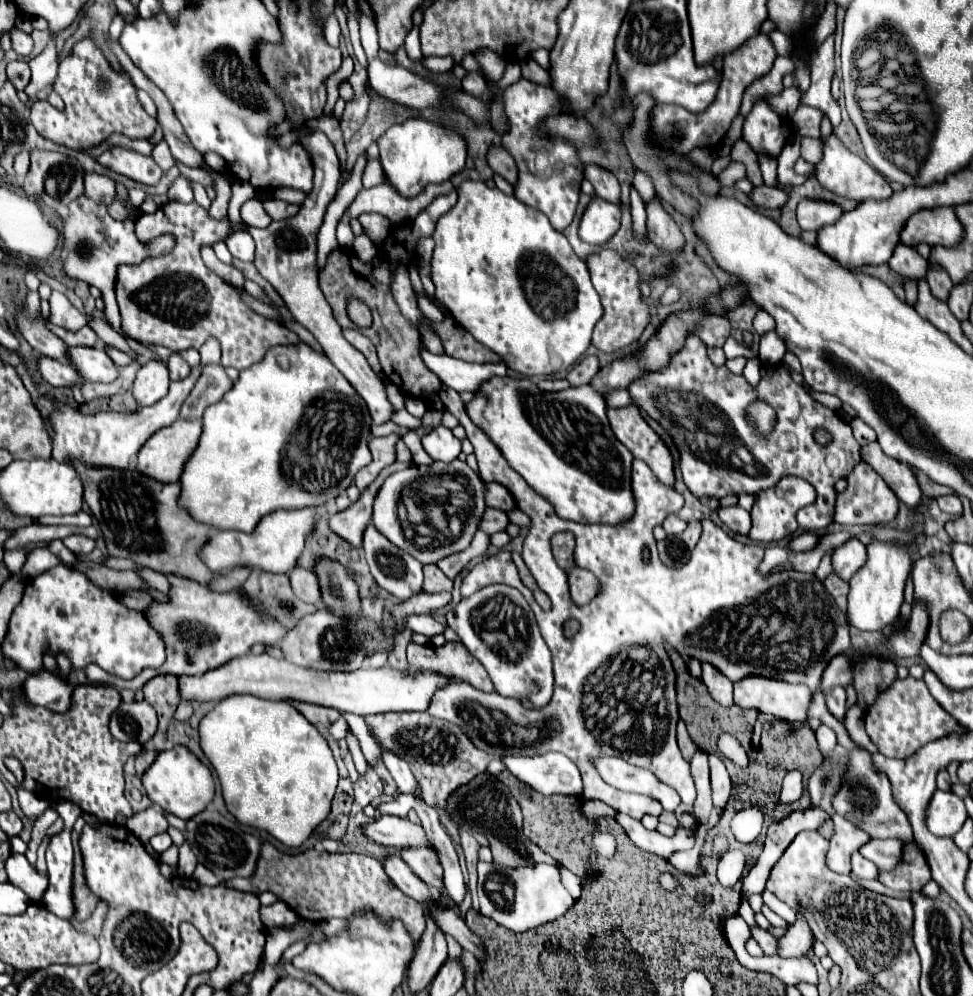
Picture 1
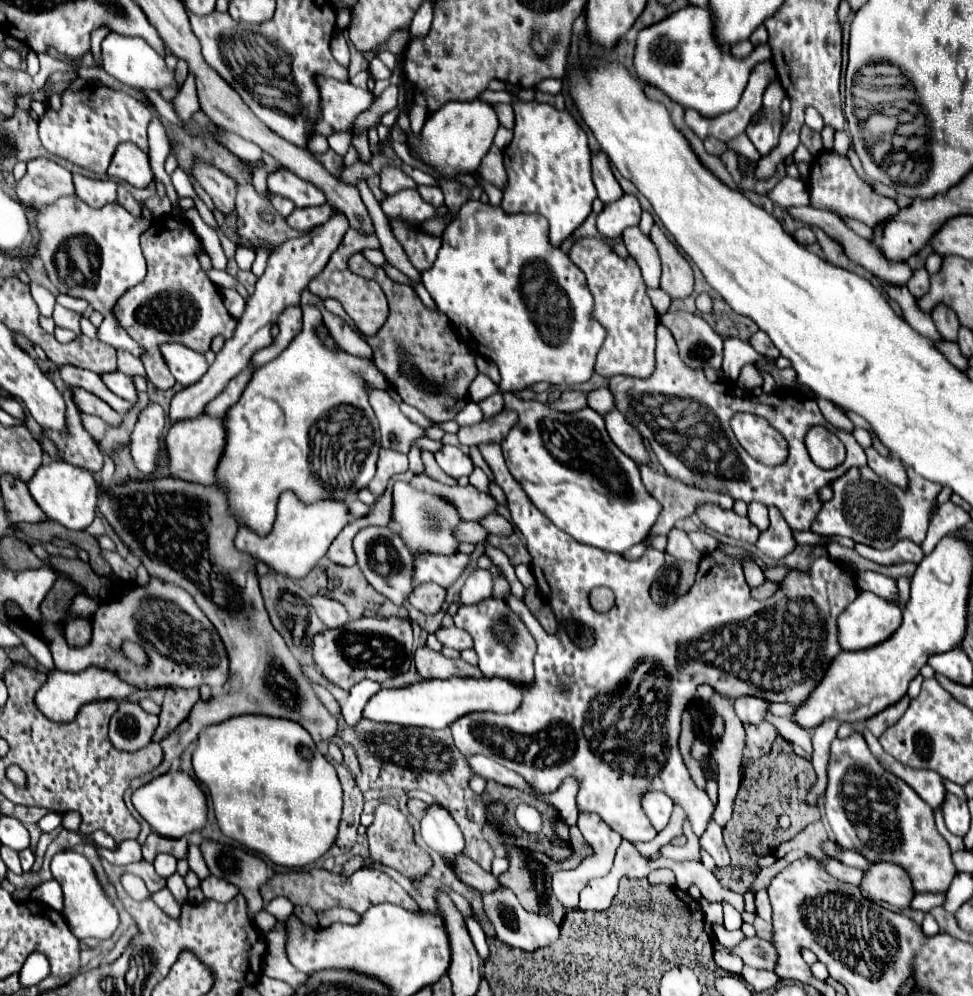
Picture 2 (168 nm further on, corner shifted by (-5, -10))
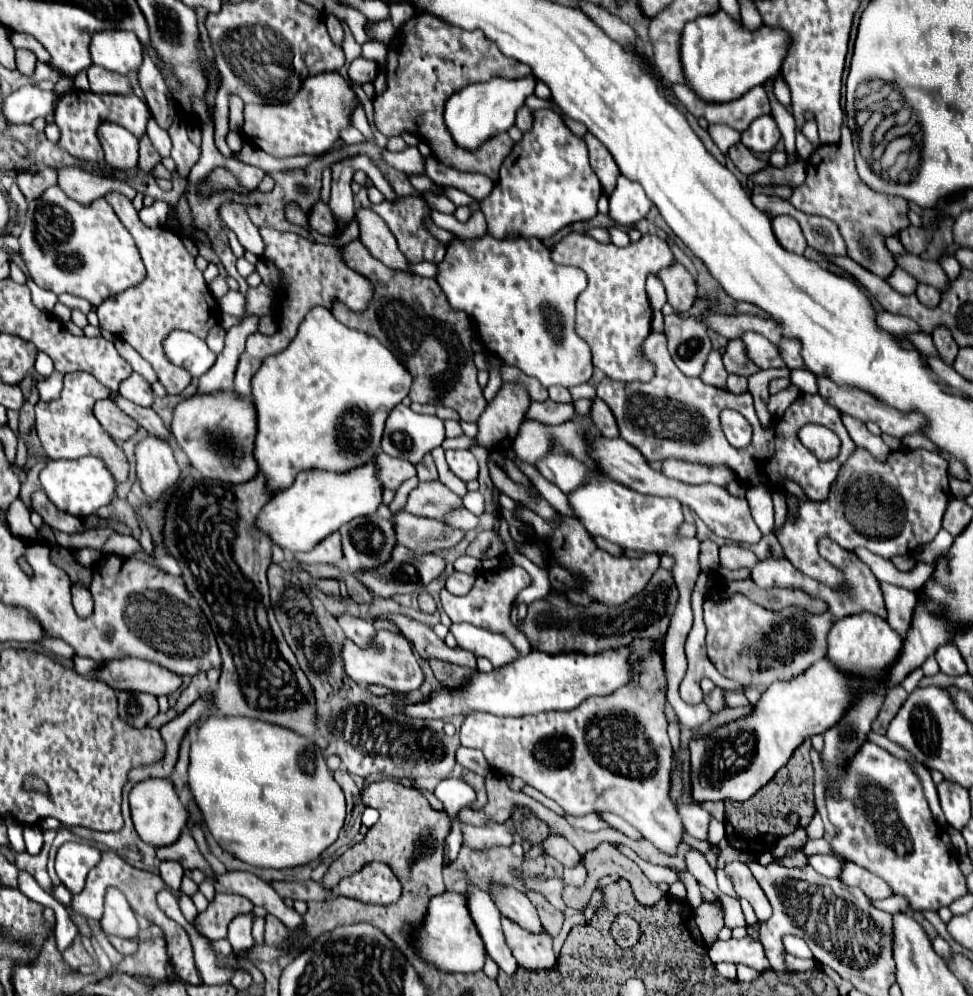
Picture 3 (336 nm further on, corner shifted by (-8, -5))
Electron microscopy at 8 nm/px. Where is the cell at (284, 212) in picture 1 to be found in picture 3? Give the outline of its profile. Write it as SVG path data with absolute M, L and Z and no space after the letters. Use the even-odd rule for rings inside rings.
M322 201L312 205L312 209L308 213L308 223L310 223L312 229L316 229L322 235L328 235L328 237L334 235L334 217L332 217L332 211Z

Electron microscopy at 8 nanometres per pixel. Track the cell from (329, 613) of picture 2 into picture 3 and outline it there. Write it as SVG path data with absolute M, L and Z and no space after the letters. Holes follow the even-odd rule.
M344 613L344 615L340 615L338 617L338 625L342 627L342 631L346 633L346 637L350 637L350 639L354 639L354 643L358 643L358 645L366 645L368 643L368 639L374 635L374 627L372 627L372 621L366 621L366 619L362 619L362 617L352 617L352 615L348 615L348 613Z

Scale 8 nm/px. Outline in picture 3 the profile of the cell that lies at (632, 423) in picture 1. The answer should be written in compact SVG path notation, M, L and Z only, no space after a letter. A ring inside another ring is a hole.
M598 397L594 399L590 417L598 425L598 429L602 431L604 437L608 437L608 439L618 437L618 425L614 423L614 413L610 411L610 407L606 407L606 403L602 403L602 399L598 399Z

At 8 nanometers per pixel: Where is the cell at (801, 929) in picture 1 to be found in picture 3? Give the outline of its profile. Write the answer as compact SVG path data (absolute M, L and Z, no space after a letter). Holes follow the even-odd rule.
M750 935L742 937L742 939L728 939L728 941L716 941L710 945L708 955L714 963L720 961L730 961L730 963L744 963L748 967L758 969L760 973L770 969L768 957L764 953L764 947L760 943L760 939L754 939Z

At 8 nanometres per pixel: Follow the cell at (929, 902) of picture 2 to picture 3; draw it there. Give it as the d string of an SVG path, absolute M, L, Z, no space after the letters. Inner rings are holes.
M892 895L888 899L874 901L874 905L882 911L888 911L888 913L898 913L898 911L908 911L910 909L910 903L906 903L906 899L902 899L902 895Z

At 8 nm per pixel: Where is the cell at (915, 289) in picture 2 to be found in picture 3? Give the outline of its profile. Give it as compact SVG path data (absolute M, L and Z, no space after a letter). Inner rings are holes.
M918 283L916 295L918 295L918 299L920 299L924 305L928 305L928 307L938 305L938 301L940 301L938 289L936 289L936 287L930 287L930 285L924 285L924 283Z

